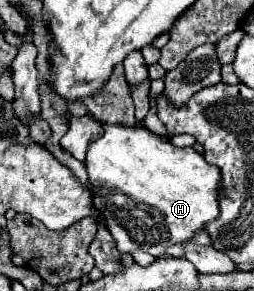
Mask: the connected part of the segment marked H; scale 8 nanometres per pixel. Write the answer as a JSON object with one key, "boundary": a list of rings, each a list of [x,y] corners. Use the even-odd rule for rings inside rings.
{"boundary":[[[104,124],[104,136],[88,146],[86,172],[94,188],[94,206],[104,216],[120,252],[132,254],[134,250],[142,250],[154,258],[162,258],[168,246],[190,240],[196,230],[204,230],[206,222],[218,218],[220,170],[208,164],[194,148],[178,148],[168,138],[160,138],[144,126]]]}

